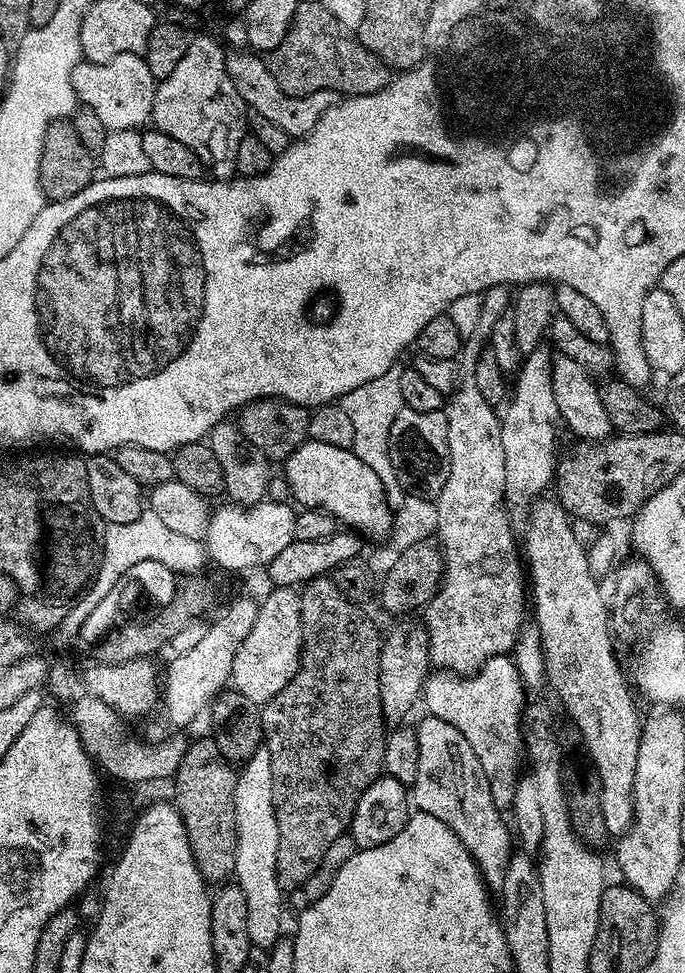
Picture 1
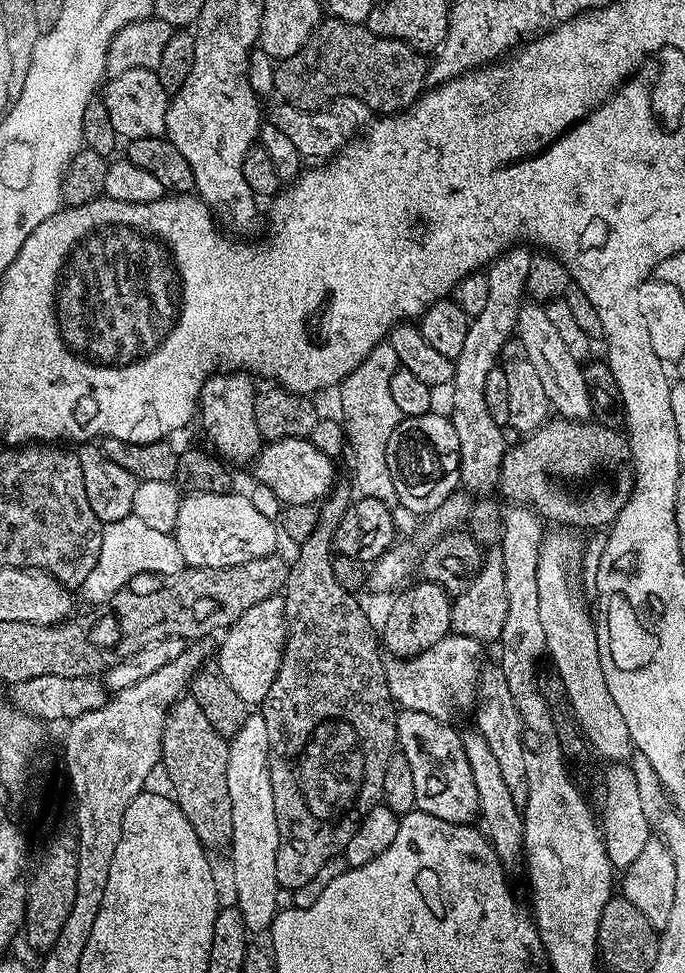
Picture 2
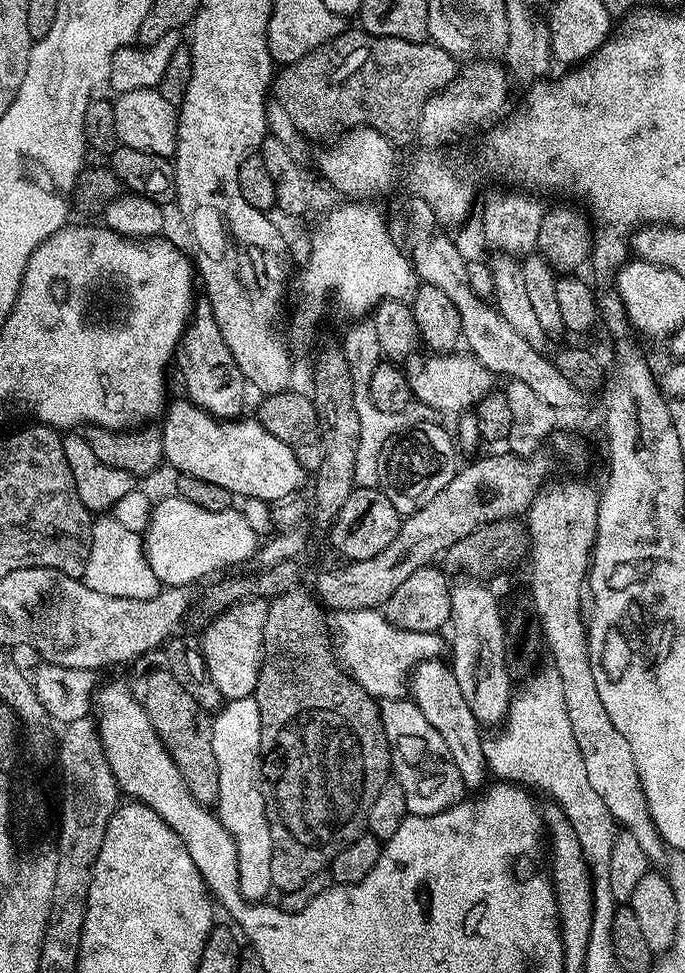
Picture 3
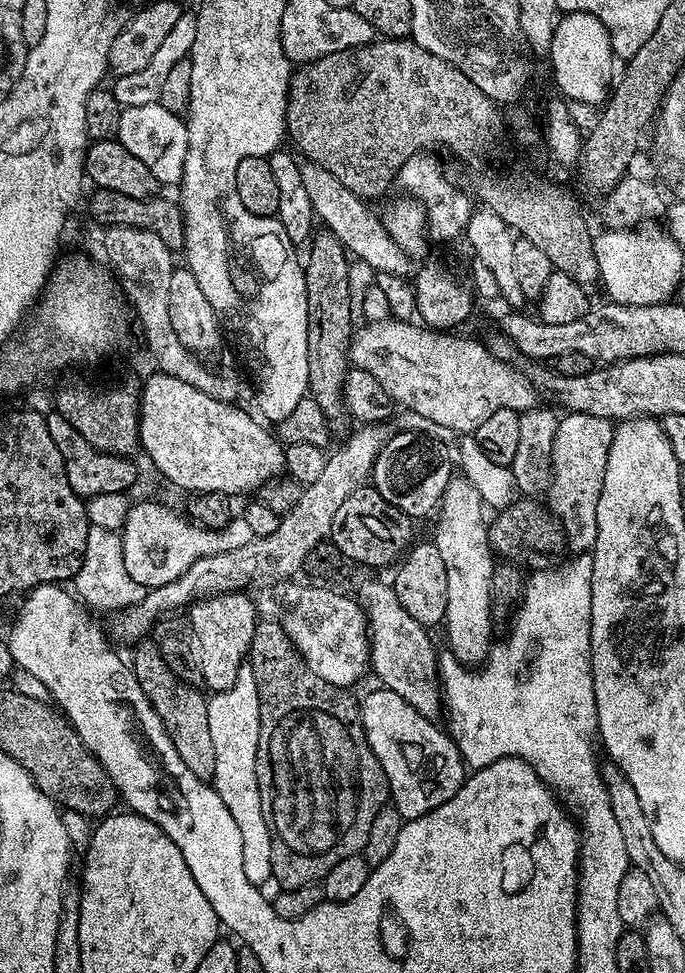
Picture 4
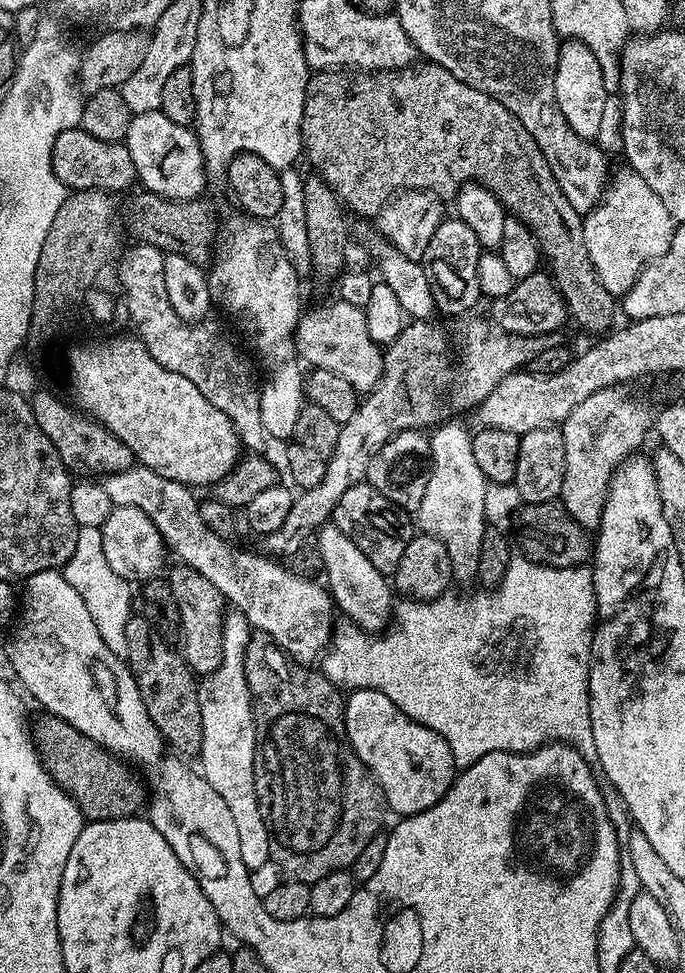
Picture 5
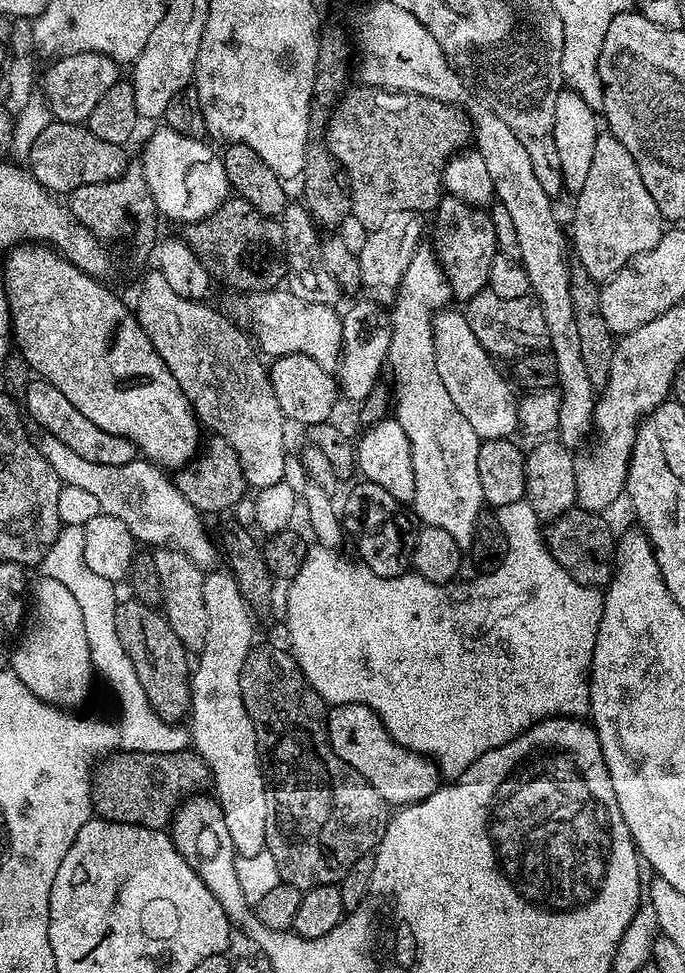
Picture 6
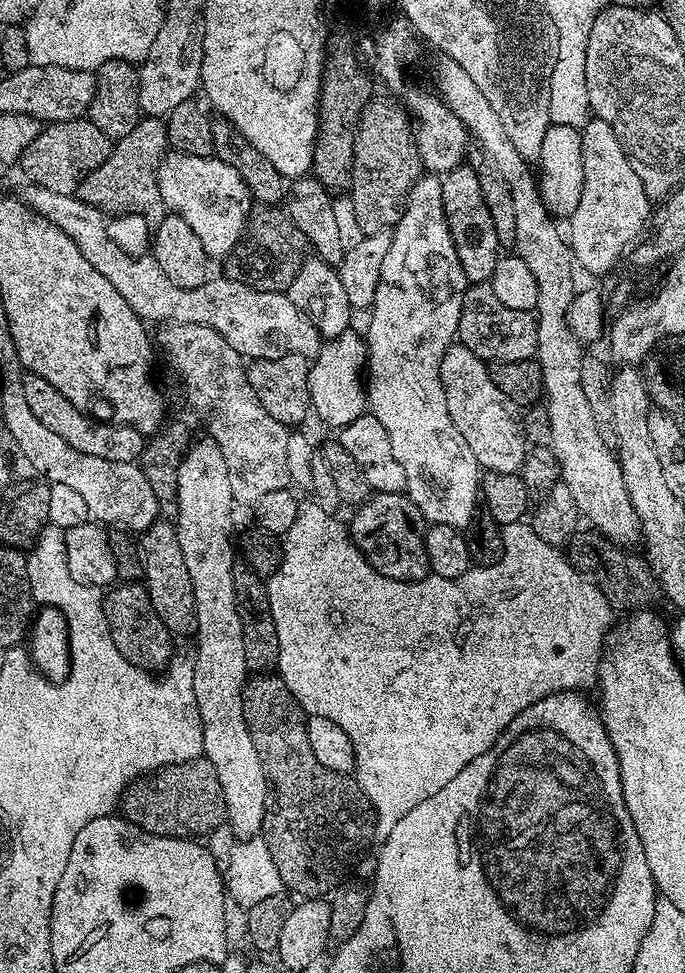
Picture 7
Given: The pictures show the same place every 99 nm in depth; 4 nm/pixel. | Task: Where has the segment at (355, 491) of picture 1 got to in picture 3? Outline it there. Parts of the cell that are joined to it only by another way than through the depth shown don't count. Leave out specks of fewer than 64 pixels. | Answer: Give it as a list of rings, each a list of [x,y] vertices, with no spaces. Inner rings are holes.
[[[181,398],[167,405],[162,421],[162,446],[164,459],[177,468],[180,476],[202,478],[204,482],[215,482],[218,486],[226,486],[233,496],[249,496],[274,501],[286,498],[301,491],[306,473],[296,457],[295,447],[270,434],[255,418],[237,418],[235,420],[218,420],[211,416],[206,409],[198,407],[187,398]]]

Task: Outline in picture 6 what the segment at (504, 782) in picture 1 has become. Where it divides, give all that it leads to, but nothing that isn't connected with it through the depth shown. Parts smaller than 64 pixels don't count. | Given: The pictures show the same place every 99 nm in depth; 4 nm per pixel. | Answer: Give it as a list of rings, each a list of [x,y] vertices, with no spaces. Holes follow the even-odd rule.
[[[47,434],[41,437],[38,440],[40,453],[46,462],[50,462],[50,466],[54,466],[54,474],[58,474],[61,485],[73,484],[87,490],[93,498],[98,498],[101,513],[126,522],[133,540],[144,546],[176,548],[202,570],[212,566],[207,564],[214,563],[216,556],[218,560],[217,545],[213,537],[212,540],[208,537],[200,521],[203,520],[201,513],[190,502],[186,502],[169,477],[168,480],[164,477],[167,476],[165,469],[143,458],[126,462],[126,466],[102,466],[102,462],[86,462],[86,458],[78,458],[78,454],[74,454],[70,446],[58,442],[58,438]]]

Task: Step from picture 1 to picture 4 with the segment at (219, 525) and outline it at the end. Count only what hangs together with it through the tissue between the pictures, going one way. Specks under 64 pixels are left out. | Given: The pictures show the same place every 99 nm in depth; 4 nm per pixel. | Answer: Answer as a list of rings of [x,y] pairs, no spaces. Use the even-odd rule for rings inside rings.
[[[144,500],[141,504],[133,503],[129,507],[124,527],[118,533],[122,542],[122,558],[126,566],[126,574],[134,578],[145,588],[153,589],[174,582],[198,558],[206,558],[210,554],[218,554],[226,550],[238,550],[238,546],[246,546],[254,537],[249,524],[242,518],[234,518],[224,528],[202,528],[188,519],[187,515],[171,512],[164,504],[151,504]]]

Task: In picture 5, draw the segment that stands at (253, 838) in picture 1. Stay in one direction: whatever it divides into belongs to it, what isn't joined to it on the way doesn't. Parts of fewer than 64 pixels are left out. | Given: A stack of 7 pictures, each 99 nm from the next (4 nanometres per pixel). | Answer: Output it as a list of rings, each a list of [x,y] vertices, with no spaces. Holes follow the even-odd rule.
[[[232,610],[224,617],[222,630],[222,662],[209,676],[199,681],[202,710],[202,746],[199,767],[210,786],[218,790],[238,830],[238,851],[249,870],[269,863],[272,854],[272,834],[262,818],[258,794],[254,786],[254,758],[256,757],[256,723],[252,717],[252,699],[246,682],[244,655],[253,627],[241,612]]]

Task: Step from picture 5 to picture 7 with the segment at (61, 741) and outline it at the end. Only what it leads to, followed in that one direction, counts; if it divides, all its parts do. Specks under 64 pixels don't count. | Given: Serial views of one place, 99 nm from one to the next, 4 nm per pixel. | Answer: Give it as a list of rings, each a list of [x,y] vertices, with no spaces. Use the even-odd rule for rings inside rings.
[[[207,758],[167,764],[156,772],[133,780],[124,789],[122,815],[150,834],[181,838],[204,838],[200,836],[215,828],[223,829],[228,819],[226,802],[222,798],[222,782],[218,782],[218,770],[214,770]]]

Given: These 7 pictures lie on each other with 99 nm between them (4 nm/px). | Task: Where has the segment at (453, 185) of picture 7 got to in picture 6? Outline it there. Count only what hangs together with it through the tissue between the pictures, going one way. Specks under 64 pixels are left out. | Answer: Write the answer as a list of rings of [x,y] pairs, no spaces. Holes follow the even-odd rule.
[[[445,195],[434,209],[436,229],[432,232],[431,247],[440,260],[448,279],[448,290],[460,302],[474,298],[474,294],[488,288],[490,266],[498,254],[494,222],[483,207],[467,204],[457,196]]]

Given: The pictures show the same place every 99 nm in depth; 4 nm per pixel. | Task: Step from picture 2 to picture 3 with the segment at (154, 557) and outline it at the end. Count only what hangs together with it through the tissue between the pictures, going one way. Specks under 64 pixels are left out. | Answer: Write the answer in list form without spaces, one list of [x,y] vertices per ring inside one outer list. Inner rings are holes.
[[[110,514],[101,515],[92,525],[90,558],[82,579],[90,590],[114,598],[154,598],[162,591],[160,579],[148,564],[141,533],[126,530]]]

